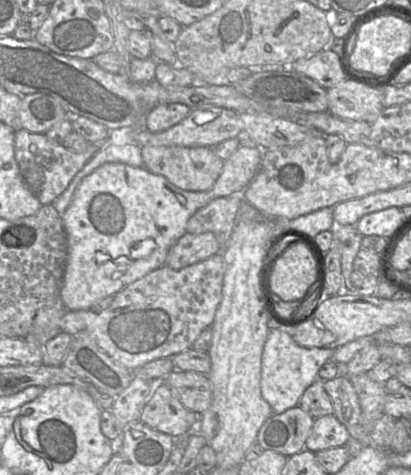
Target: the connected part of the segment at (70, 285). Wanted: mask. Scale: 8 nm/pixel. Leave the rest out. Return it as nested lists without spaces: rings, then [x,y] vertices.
[[[250,143],[240,146],[226,161],[213,187],[204,192],[183,190],[164,176],[145,167],[124,163],[105,163],[85,177],[77,187],[62,221],[67,235],[68,256],[61,287],[61,299],[67,311],[89,310],[108,296],[114,296],[148,273],[166,265],[170,249],[187,233],[189,219],[217,198],[242,192],[257,174],[263,150]]]

